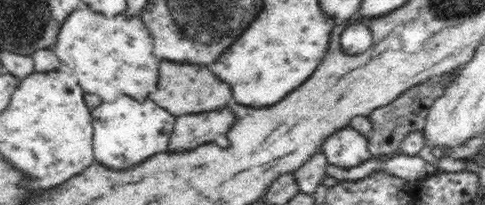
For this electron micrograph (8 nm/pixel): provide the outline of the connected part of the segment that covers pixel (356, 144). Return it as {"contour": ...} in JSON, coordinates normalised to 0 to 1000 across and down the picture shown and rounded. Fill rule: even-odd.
{"contour":[[[730,624],[697,629],[662,717],[660,741],[672,761],[678,805],[697,820],[732,820],[763,780],[761,663],[746,659]]]}

